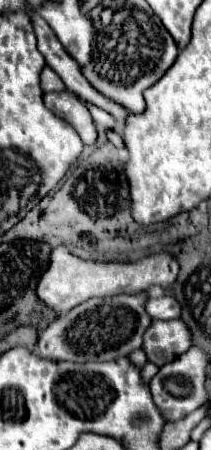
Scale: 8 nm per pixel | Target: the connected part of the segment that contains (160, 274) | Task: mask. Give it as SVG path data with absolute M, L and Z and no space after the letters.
M64 246L52 250L48 270L38 280L38 300L56 312L56 316L68 314L74 306L90 300L90 298L106 298L116 294L138 294L148 292L154 286L166 288L174 282L178 274L178 262L168 254L156 254L142 258L132 264L118 264L118 262L82 262L74 258Z

